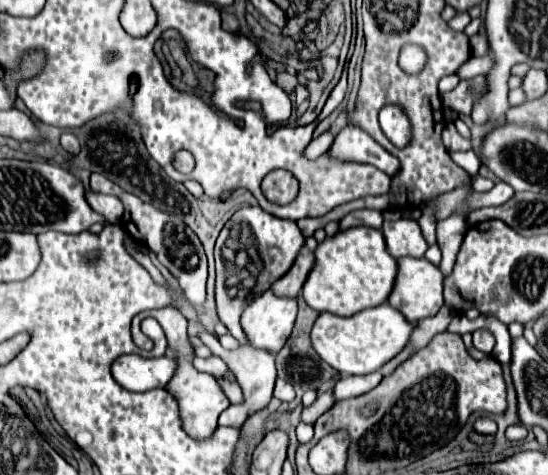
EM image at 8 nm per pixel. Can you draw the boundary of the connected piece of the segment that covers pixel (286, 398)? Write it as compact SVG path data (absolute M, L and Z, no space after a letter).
M277 378L277 384L275 384L275 392L273 392L273 396L279 398L279 400L283 400L283 402L291 402L291 400L295 398L295 390L293 390L291 384L287 384L285 380Z

